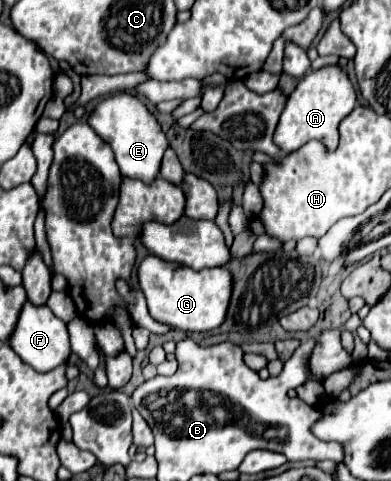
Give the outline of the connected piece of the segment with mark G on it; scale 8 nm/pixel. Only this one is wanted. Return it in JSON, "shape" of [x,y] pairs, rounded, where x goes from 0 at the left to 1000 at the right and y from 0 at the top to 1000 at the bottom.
{"shape":[[[399,530],[373,534],[353,551],[358,601],[373,613],[384,655],[399,667],[430,672],[460,688],[542,688],[583,659],[583,638],[598,601],[598,576],[583,559],[517,559],[496,563],[460,547],[419,543]]]}

